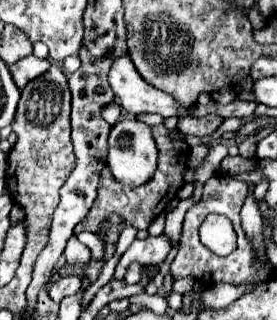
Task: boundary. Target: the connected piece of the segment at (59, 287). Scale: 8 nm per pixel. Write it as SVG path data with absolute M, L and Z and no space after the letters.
M63 276L63 278L59 278L59 280L51 286L49 296L51 296L53 302L59 304L65 296L73 296L73 294L77 294L79 288L81 288L81 282L79 282L77 276Z

